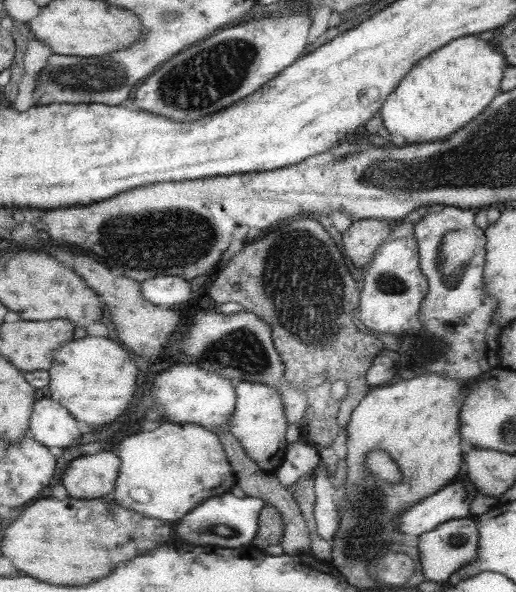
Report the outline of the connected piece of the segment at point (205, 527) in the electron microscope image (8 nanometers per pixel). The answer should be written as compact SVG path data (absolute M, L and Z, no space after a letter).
M224 493L202 501L181 517L173 529L179 539L189 543L183 547L206 545L217 548L250 548L251 541L259 531L260 512L266 504L265 500L258 497L237 498L231 493Z

